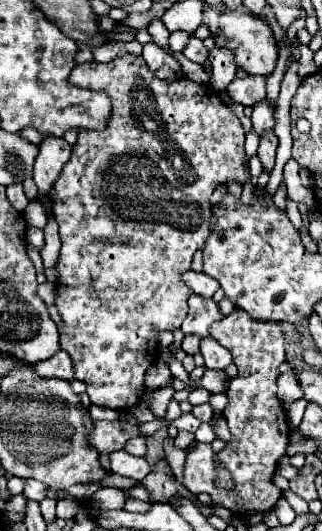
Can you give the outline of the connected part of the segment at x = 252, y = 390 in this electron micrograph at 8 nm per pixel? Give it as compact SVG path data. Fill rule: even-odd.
M235 308L233 314L215 322L209 328L209 334L233 354L233 360L239 368L237 378L229 382L229 404L223 412L225 420L229 422L231 440L219 452L215 462L211 444L196 443L191 446L187 450L187 460L183 466L183 486L187 486L193 494L211 494L215 504L229 508L233 514L269 512L281 496L281 490L275 486L273 476L279 458L287 454L289 446L289 424L285 408L275 394L275 382L279 376L277 366L285 360L281 326L277 322L255 322L245 310ZM217 466L223 466L233 474L233 488L225 490L215 486Z

